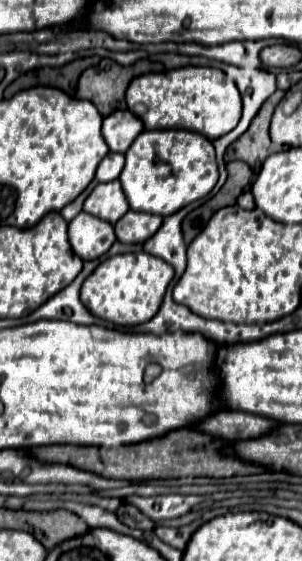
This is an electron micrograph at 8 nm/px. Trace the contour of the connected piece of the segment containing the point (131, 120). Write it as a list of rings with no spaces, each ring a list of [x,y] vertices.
[[[117,111],[103,119],[103,139],[117,153],[125,153],[141,131],[143,121],[129,111]]]

